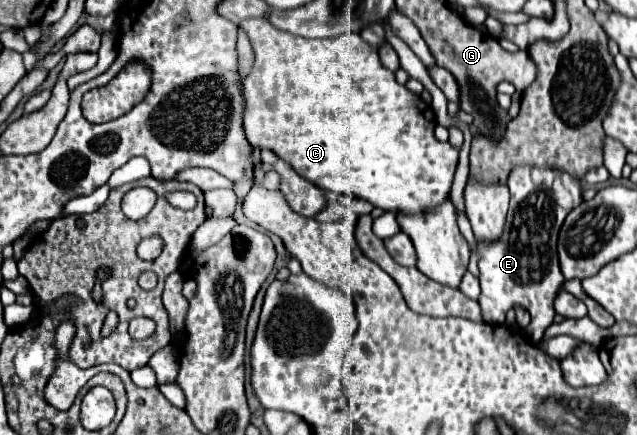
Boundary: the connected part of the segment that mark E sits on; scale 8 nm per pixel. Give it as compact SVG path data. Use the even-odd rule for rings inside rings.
M526 164L516 166L510 172L508 182L512 198L502 236L496 240L476 240L482 286L482 296L478 302L482 304L482 312L486 312L488 324L502 324L504 314L514 306L526 308L532 316L532 322L526 328L526 336L530 336L534 342L540 342L544 330L554 322L556 312L564 318L588 316L586 304L570 292L562 290L566 278L560 272L556 252L558 232L566 214L584 202L582 182L558 168L536 168Z

